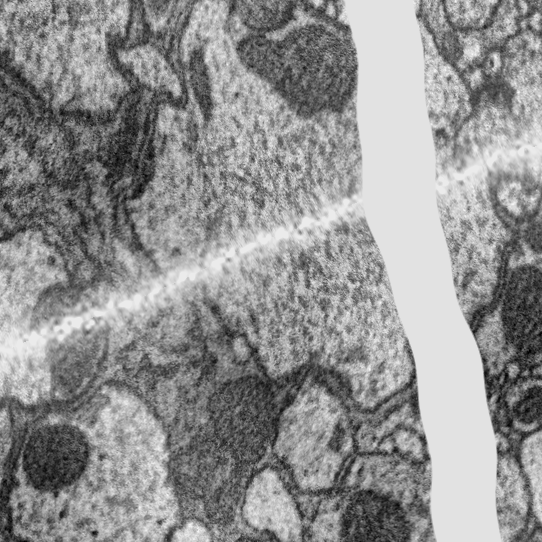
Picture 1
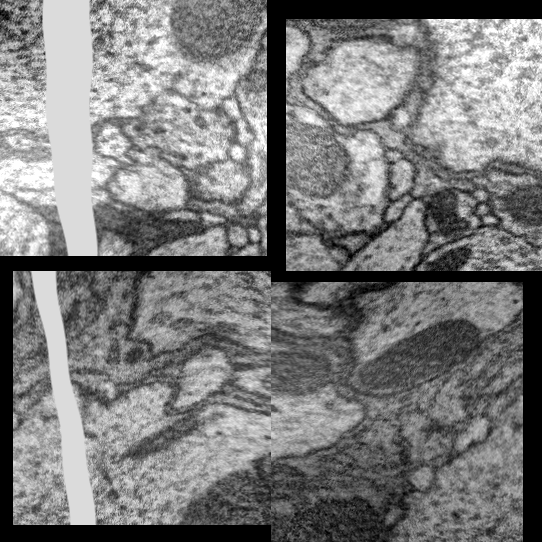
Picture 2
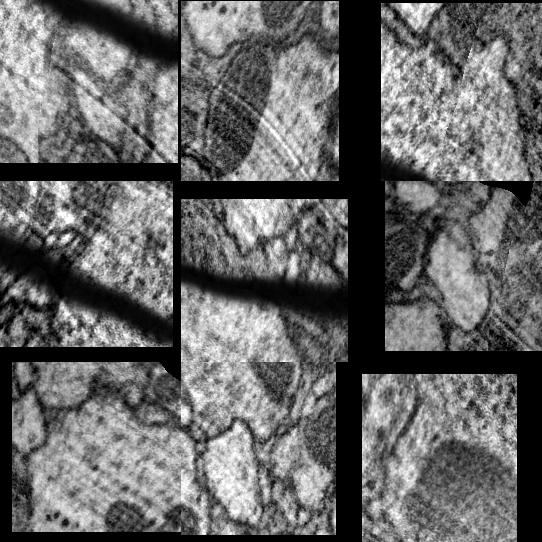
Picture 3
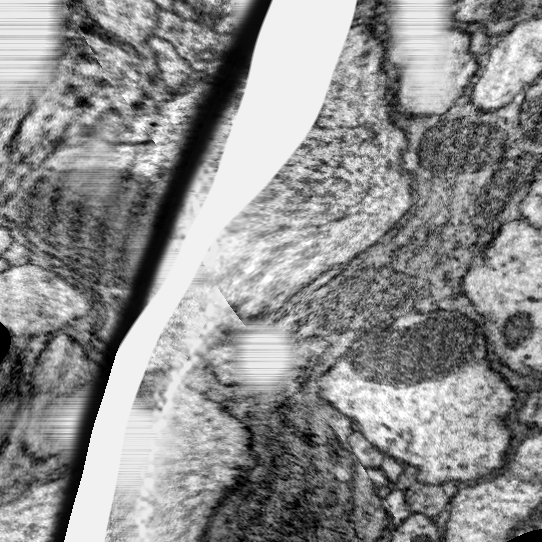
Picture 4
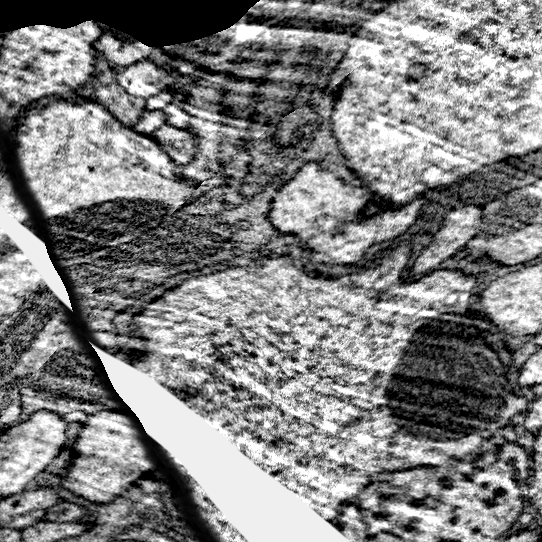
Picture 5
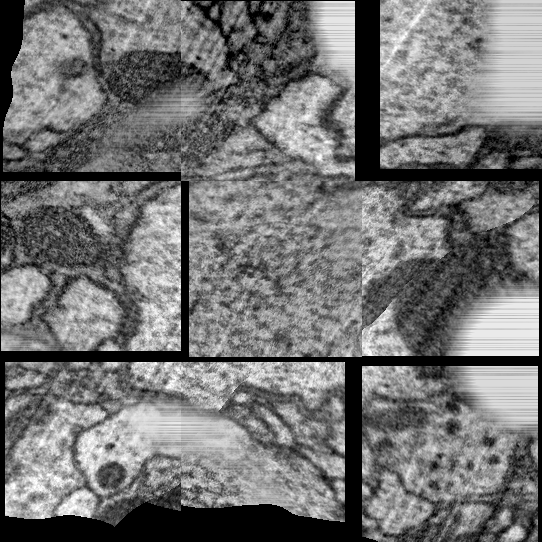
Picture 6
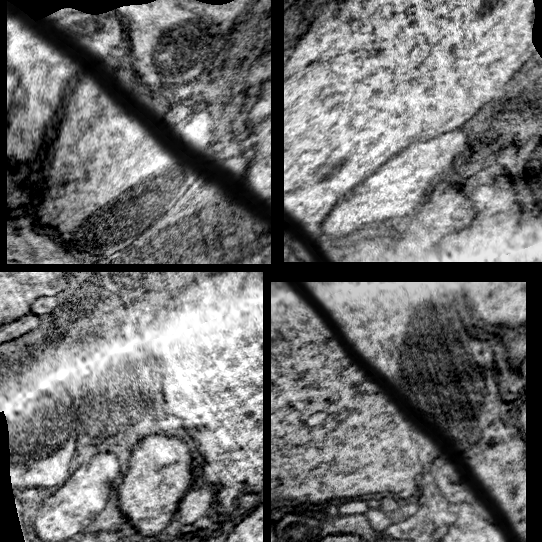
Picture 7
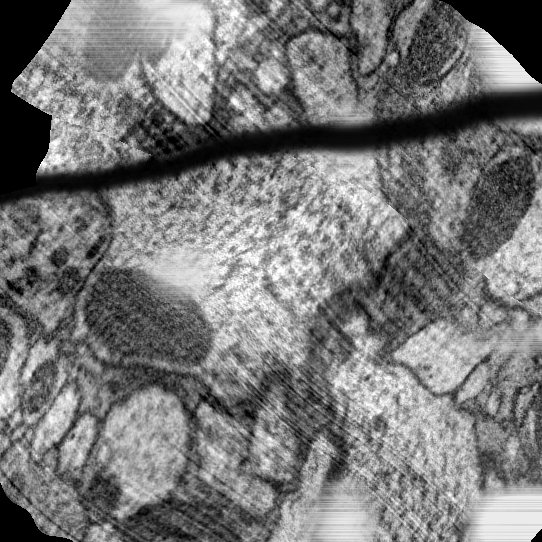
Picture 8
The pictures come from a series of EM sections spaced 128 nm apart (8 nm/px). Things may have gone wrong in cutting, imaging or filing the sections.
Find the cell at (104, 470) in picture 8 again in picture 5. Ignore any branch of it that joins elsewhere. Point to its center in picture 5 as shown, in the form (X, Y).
(526, 301)

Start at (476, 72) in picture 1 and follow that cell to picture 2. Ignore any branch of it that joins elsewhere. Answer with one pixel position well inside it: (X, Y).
(232, 108)

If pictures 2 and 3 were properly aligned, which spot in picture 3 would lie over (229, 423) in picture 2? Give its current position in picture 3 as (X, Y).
(57, 124)

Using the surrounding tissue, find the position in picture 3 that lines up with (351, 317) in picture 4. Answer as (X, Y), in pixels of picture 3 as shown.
(186, 142)

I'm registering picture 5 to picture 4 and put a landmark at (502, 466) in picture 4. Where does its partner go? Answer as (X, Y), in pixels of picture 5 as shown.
(38, 109)

